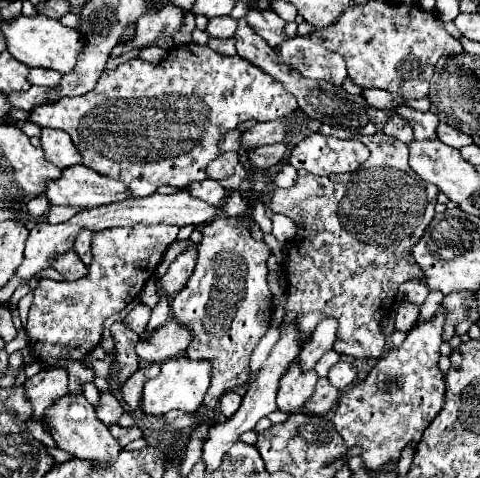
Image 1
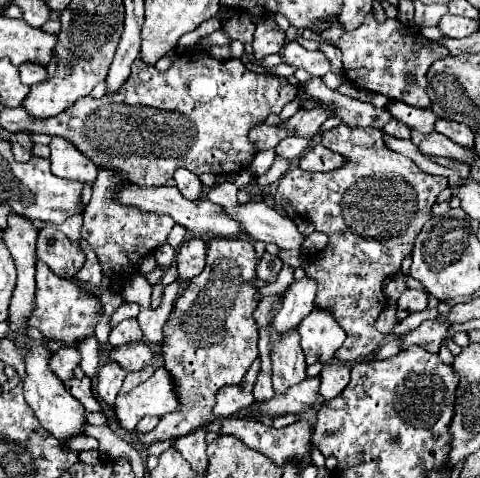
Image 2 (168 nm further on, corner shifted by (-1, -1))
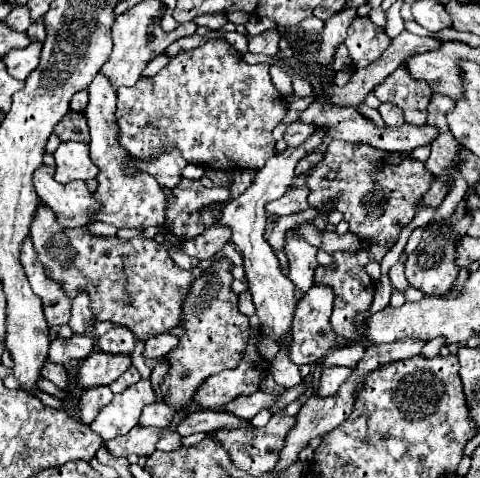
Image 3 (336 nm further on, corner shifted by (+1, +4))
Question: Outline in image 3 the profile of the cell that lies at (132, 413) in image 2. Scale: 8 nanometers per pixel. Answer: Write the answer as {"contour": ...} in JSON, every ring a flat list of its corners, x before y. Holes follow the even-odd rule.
{"contour":[[140,379,136,385,128,387,120,395,114,395,110,405,106,405,90,427,104,439,114,439,128,433,136,423,146,405,156,403,156,393,150,379]]}

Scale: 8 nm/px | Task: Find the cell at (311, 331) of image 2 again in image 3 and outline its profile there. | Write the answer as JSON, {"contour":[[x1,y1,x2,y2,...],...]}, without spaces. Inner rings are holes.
{"contour":[[314,285,298,301,296,315,294,315,294,325,292,325,292,349,290,349,290,359,296,361,296,365,304,365,304,363,314,365,336,347,336,333,330,325,332,299,334,299,332,289,328,289,324,285]]}

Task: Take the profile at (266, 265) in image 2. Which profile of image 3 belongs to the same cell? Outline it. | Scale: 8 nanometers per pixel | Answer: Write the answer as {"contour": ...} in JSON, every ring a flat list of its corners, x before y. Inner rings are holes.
{"contour":[[316,131,302,147,298,149,286,149,280,155,274,155,272,159,266,161,266,165,256,173,252,185,236,199,230,201,218,201,212,205,206,205,204,209,200,209,200,221,206,229,210,227,230,227,232,231,232,241,236,245,236,249,242,253,244,257,244,269,246,269,246,279,250,285,250,293,254,297,254,305,256,305,256,315,260,317,260,329,262,335,268,339,274,339,280,345,280,351,276,355,276,359,270,365,270,373,274,375,274,381,282,387,294,387,302,381,298,365,288,357,288,349,290,345,284,343,284,339,290,335,292,329,292,317,296,313,296,299,294,299,294,283,282,273,278,257,274,255,272,247,268,245,268,241,264,239,264,231,266,231,266,223,268,223,268,215,266,215,266,203,280,199,286,189,292,185,294,181,294,167,296,163,312,153,314,149,318,149,318,145,324,141,326,133,324,131]]}

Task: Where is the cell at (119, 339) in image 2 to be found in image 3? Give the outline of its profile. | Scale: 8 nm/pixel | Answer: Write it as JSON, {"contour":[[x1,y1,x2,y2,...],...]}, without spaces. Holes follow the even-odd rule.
{"contour":[[114,325,106,335,98,339,98,349,106,353,132,353,134,349,132,331,124,329,124,325]]}

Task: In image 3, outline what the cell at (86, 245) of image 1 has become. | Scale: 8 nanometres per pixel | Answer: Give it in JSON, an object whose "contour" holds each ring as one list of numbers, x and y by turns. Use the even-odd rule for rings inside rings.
{"contour":[[80,291,74,301,72,301,72,319,70,319,70,327,74,333,84,333,86,331,86,325,88,325,88,319,92,317,92,309,90,309,90,297]]}

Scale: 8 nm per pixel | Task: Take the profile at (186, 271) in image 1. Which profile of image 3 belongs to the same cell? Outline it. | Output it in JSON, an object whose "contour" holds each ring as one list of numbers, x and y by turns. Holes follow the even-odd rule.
{"contour":[[216,227,216,229,208,229,202,235,188,239,188,241,180,241,176,247,178,251,198,259,198,261,206,261,210,257,214,257,226,243,230,241,230,231,226,227]]}

